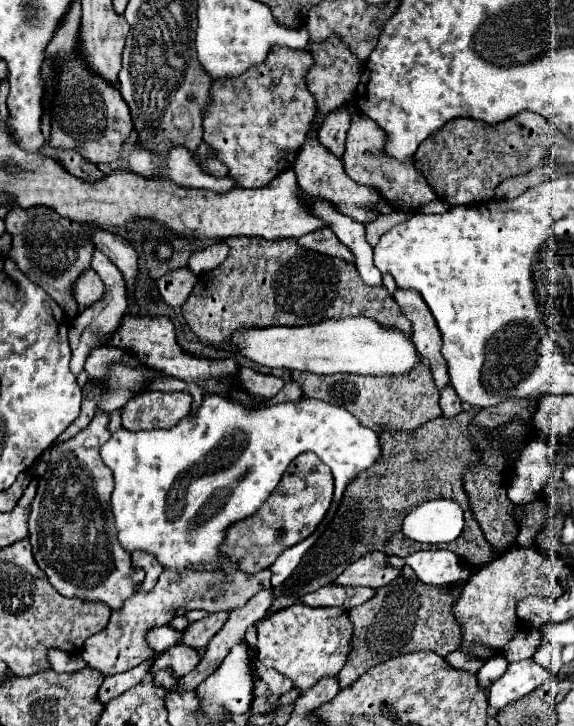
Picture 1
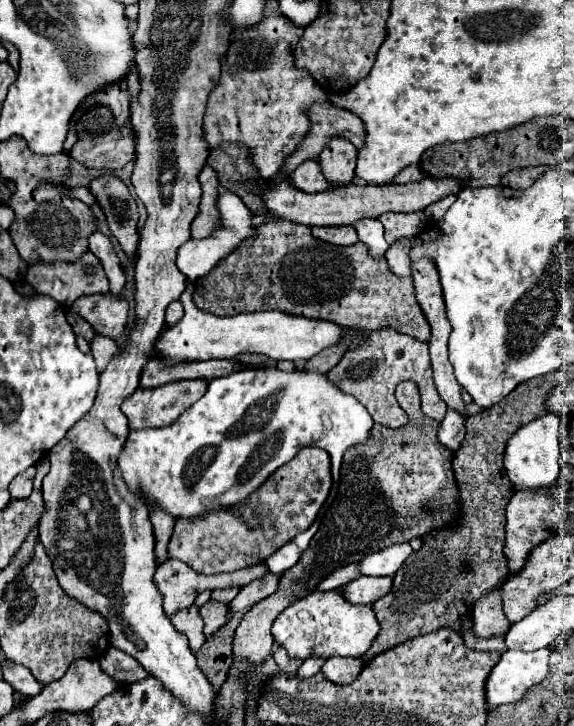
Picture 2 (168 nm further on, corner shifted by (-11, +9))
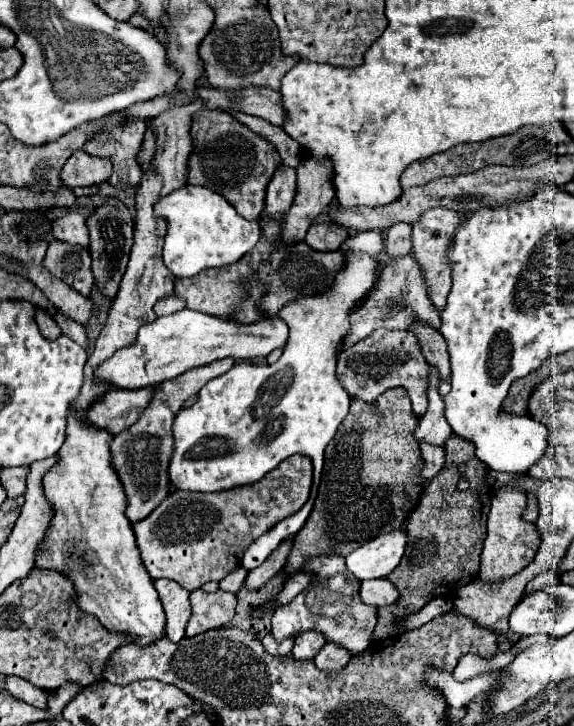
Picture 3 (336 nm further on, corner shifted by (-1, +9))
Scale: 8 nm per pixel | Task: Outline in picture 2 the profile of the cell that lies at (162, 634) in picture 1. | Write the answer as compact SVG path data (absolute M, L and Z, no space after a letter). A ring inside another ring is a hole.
M209 599L205 605L203 605L203 621L205 621L205 629L203 633L205 635L211 635L215 633L217 629L221 629L227 621L229 621L229 605L227 603L215 603L213 599Z

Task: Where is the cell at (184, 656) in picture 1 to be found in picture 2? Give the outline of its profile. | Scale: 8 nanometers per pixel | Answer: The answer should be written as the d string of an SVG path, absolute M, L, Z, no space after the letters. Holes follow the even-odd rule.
M193 603L187 607L187 611L177 611L171 621L175 623L175 629L183 633L187 639L191 639L191 651L199 651L201 645L205 643L203 635L203 619L199 615L199 607Z

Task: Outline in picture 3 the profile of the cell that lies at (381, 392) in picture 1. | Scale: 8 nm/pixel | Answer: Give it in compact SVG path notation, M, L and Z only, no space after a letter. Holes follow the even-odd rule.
M377 329L357 345L341 351L337 359L337 379L349 397L373 405L383 391L391 387L405 387L417 417L423 417L427 411L427 373L429 363L421 355L417 337L411 331Z

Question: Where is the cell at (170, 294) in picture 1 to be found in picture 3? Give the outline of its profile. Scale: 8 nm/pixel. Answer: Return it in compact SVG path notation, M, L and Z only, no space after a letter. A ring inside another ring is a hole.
M169 295L169 297L161 299L161 303L155 303L155 315L157 315L157 317L165 317L165 315L171 315L171 313L181 311L181 309L185 309L185 305L183 305L183 301L181 301L179 297L175 297L175 295Z

